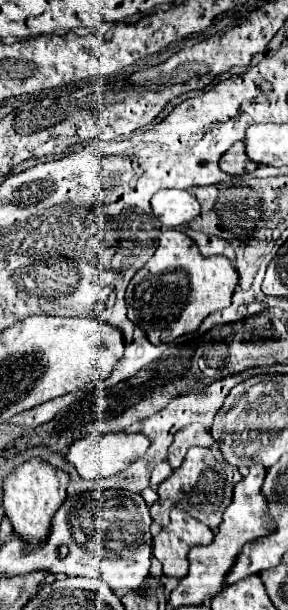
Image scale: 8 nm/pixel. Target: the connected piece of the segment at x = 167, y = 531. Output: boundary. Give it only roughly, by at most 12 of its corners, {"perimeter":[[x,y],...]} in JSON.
{"perimeter":[[178,513],[154,537],[164,575],[182,579],[194,545],[212,529]]}

